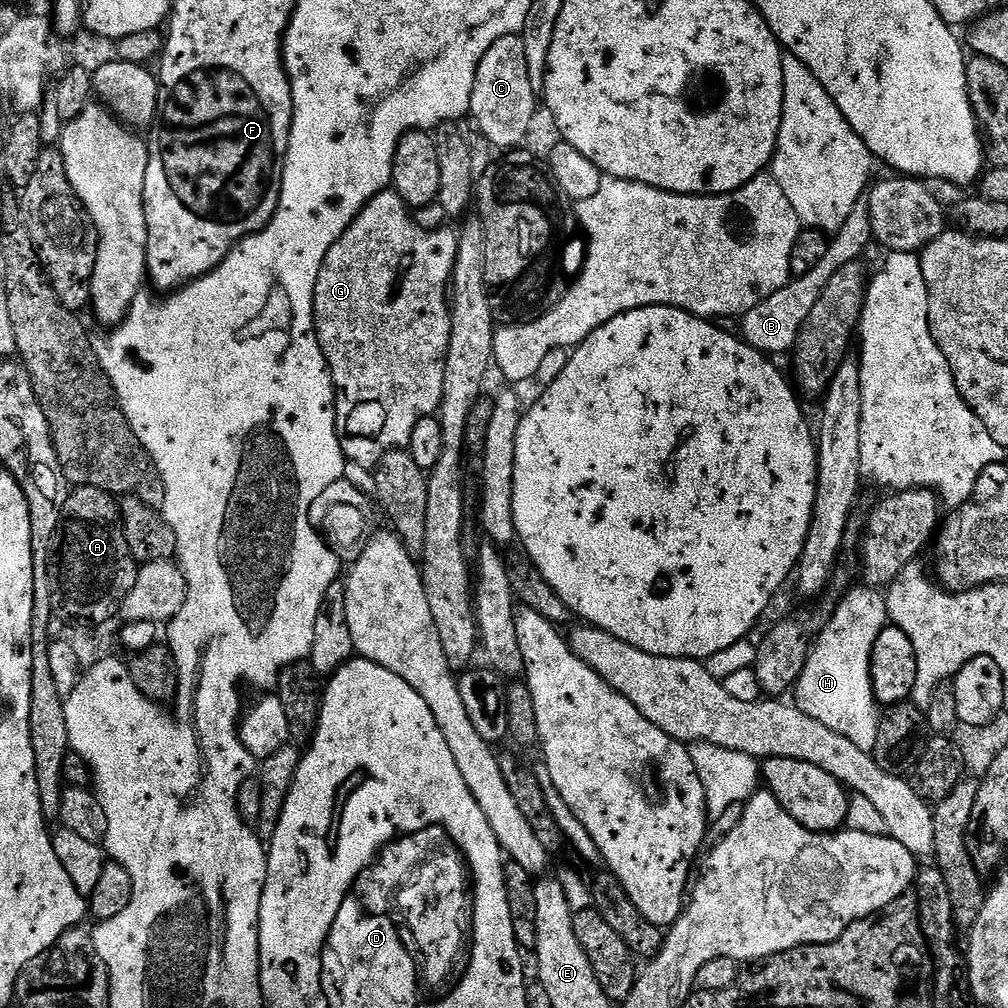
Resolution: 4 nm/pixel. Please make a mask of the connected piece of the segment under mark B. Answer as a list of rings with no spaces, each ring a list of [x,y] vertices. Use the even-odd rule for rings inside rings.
[[[865,195],[855,203],[846,222],[829,239],[826,255],[821,262],[818,262],[814,270],[810,270],[809,274],[804,276],[791,279],[787,284],[784,284],[782,290],[775,291],[770,298],[764,299],[758,306],[743,313],[740,320],[742,322],[740,336],[744,343],[767,356],[793,351],[797,336],[811,311],[814,310],[818,298],[825,292],[827,283],[834,278],[834,274],[838,270],[842,270],[843,266],[857,263],[869,244],[873,243],[873,237],[869,200]]]

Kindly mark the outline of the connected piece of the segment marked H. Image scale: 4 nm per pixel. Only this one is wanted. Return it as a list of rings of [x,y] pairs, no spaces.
[[[871,586],[854,587],[847,589],[849,592],[845,594],[844,601],[840,600],[837,603],[829,624],[815,638],[805,668],[795,683],[794,703],[797,708],[810,714],[810,718],[822,722],[822,726],[830,726],[834,734],[842,734],[842,738],[850,738],[850,742],[854,742],[858,750],[875,753],[882,712],[872,689],[872,651],[878,634],[882,634],[882,630],[890,624],[888,602],[883,591]]]

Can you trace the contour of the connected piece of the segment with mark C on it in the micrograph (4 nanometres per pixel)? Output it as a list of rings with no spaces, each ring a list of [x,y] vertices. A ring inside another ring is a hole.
[[[503,36],[476,66],[471,119],[476,119],[480,132],[496,148],[516,150],[525,143],[530,118],[538,109],[538,89],[530,82],[526,66],[526,46],[520,36]]]

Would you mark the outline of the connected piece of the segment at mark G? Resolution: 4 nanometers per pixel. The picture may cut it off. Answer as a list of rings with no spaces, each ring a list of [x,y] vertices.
[[[385,190],[377,194],[357,214],[356,220],[345,230],[342,238],[338,238],[334,246],[330,246],[322,262],[322,270],[318,274],[314,294],[316,337],[324,351],[328,369],[332,371],[332,382],[336,385],[336,429],[340,435],[344,459],[371,469],[375,469],[376,465],[391,452],[407,449],[410,438],[414,434],[414,426],[418,426],[422,418],[436,416],[443,402],[443,374],[451,338],[450,285],[459,242],[455,231],[451,232],[448,228],[423,228],[411,215],[415,216],[395,190]]]

